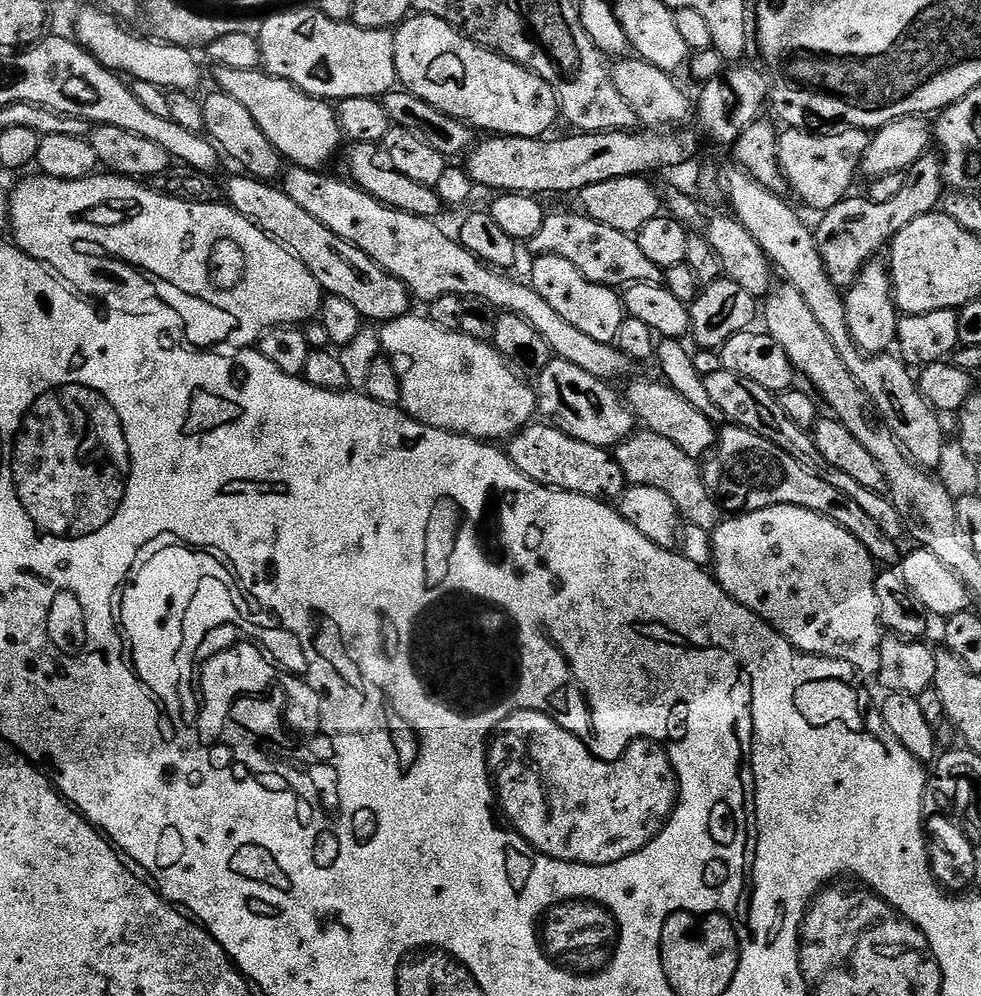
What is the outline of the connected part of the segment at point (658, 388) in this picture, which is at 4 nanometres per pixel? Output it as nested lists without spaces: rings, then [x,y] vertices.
[[[633,379],[632,385],[626,392],[626,403],[637,421],[640,420],[647,431],[654,434],[662,434],[669,442],[674,442],[678,450],[685,452],[691,460],[699,461],[707,457],[708,451],[716,445],[718,435],[717,425],[710,422],[710,418],[704,417],[699,410],[694,410],[682,394],[678,394],[669,384],[656,380],[636,380]]]

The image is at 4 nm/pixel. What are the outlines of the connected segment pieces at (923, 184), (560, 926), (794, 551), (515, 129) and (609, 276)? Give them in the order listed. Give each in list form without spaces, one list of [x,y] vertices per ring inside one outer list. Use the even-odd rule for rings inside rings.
[[[932,155],[918,158],[918,162],[908,168],[902,190],[898,190],[890,202],[869,203],[867,199],[859,200],[856,194],[852,194],[819,217],[820,225],[814,228],[818,254],[822,256],[822,266],[826,268],[830,282],[837,289],[847,290],[869,260],[880,251],[883,253],[893,238],[914,222],[914,218],[922,218],[922,214],[930,214],[941,207],[946,192],[944,165],[939,155]]]
[[[587,900],[555,904],[542,921],[542,944],[548,955],[564,966],[576,966],[572,964],[580,963],[579,971],[584,974],[591,973],[597,967],[596,940],[601,940],[601,961],[607,962],[612,959],[616,950],[616,939],[619,937],[620,930],[612,914],[601,904],[593,904]]]
[[[779,504],[778,506],[770,506],[762,510],[754,510],[721,519],[720,525],[713,528],[710,535],[712,537],[712,563],[710,568],[718,583],[724,587],[724,593],[730,599],[746,606],[754,615],[760,616],[766,623],[780,631],[799,652],[807,652],[809,656],[825,656],[842,662],[850,662],[850,666],[854,666],[857,673],[860,674],[864,674],[864,672],[879,673],[882,625],[878,614],[878,598],[874,594],[878,565],[866,550],[866,546],[862,546],[862,542],[858,542],[858,538],[854,538],[854,534],[850,534],[850,530],[842,530],[842,526],[830,522],[830,518],[822,518],[822,514],[814,514],[810,510],[798,506],[782,506]]]
[[[412,14],[395,29],[396,38],[396,78],[403,91],[430,102],[442,114],[462,121],[473,130],[481,128],[484,134],[498,136],[521,136],[540,138],[552,128],[552,123],[560,116],[560,104],[556,95],[540,76],[535,76],[520,64],[515,64],[505,56],[482,48],[473,40],[467,40],[461,32],[455,32],[442,18]]]
[[[556,212],[545,215],[538,234],[527,241],[526,248],[536,256],[557,256],[566,258],[590,282],[598,282],[607,288],[623,290],[629,284],[659,284],[662,280],[662,270],[638,246],[635,235],[614,230],[610,226],[602,226],[590,217],[576,212]]]

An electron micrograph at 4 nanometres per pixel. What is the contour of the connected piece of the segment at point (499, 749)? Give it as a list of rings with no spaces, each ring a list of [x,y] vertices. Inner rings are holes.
[[[512,712],[497,726],[488,745],[488,775],[492,778],[495,803],[503,819],[515,832],[534,850],[555,860],[571,864],[614,866],[614,862],[624,864],[624,860],[632,860],[632,856],[640,856],[640,852],[648,852],[648,848],[652,848],[652,844],[660,840],[662,830],[666,830],[666,826],[671,826],[672,820],[676,820],[676,812],[680,812],[680,800],[684,800],[684,780],[680,780],[680,768],[676,768],[676,760],[672,760],[672,748],[668,748],[664,739],[644,736],[644,732],[640,732],[640,736],[631,736],[628,739],[628,744],[624,744],[618,759],[603,760],[595,756],[577,736],[570,734],[570,730],[566,730],[557,720],[541,712]]]

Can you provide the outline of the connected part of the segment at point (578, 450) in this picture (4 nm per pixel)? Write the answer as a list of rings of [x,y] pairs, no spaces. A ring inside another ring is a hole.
[[[529,423],[507,441],[507,454],[519,472],[542,486],[557,488],[559,492],[573,492],[605,502],[619,501],[626,481],[609,449],[570,438],[547,423],[536,423]]]

